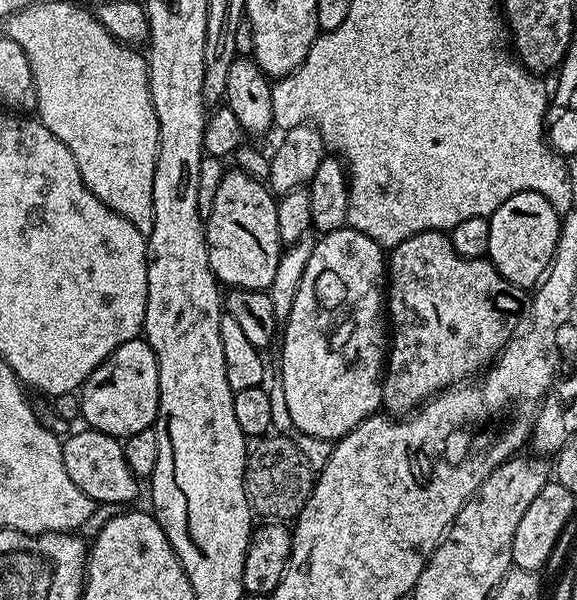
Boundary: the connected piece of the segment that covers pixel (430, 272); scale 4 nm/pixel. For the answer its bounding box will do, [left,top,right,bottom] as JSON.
[380,231,525,415]

